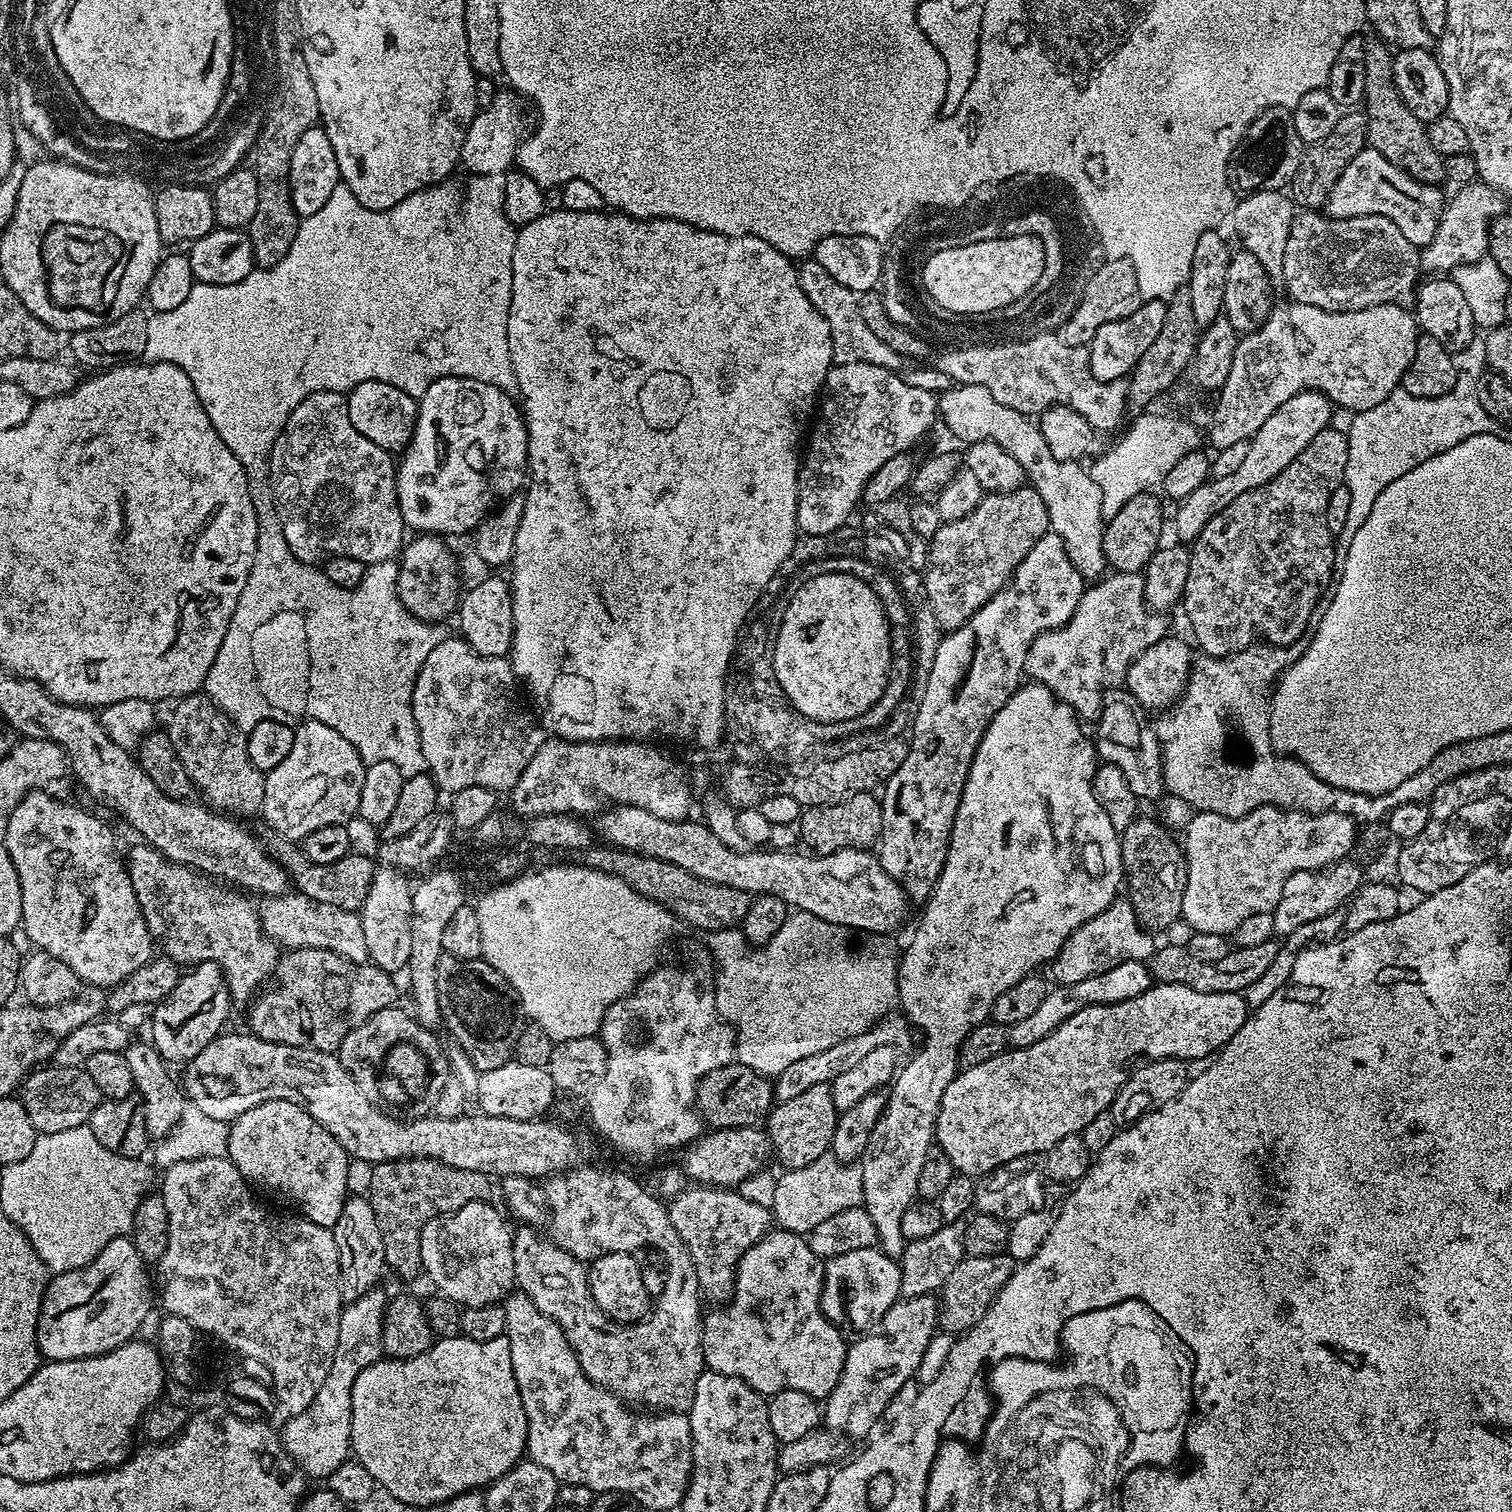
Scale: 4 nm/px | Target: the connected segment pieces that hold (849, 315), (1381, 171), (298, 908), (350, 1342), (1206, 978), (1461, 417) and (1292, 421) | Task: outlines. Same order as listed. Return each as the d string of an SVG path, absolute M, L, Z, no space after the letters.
M815 258L805 259L799 265L798 282L802 286L806 298L810 298L810 302L814 302L814 306L824 315L830 326L832 359L835 363L866 362L883 368L899 369L902 357L890 346L886 346L886 342L882 342L882 338L878 338L878 334L874 334L874 330L866 324L858 307L857 293L839 284L837 279Z
M1364 147L1349 162L1338 182L1330 191L1327 203L1327 215L1334 219L1354 219L1362 215L1382 215L1398 224L1402 234L1413 244L1429 244L1440 226L1440 216L1444 213L1446 196L1435 184L1424 184L1403 172L1394 162L1390 162L1377 148Z
M299 894L263 899L260 913L261 928L265 936L270 937L279 947L291 951L306 948L326 949L359 964L369 961L364 922L359 913L329 904L320 907L308 897Z
M380 1290L367 1292L359 1299L343 1305L338 1322L338 1346L334 1346L334 1362L330 1362L330 1374L326 1374L326 1382L318 1394L314 1394L314 1402L302 1410L302 1414L288 1416L284 1429L279 1429L280 1442L293 1465L305 1477L327 1481L330 1472L324 1469L324 1456L332 1468L340 1468L349 1459L352 1451L350 1438L350 1422L352 1421L352 1387L358 1374L366 1370L366 1366L375 1364L381 1359L382 1330L384 1329L384 1312L389 1297L383 1296Z
M1271 939L1260 946L1232 948L1217 963L1201 962L1195 959L1189 947L1172 944L1161 945L1148 962L1152 977L1157 983L1186 985L1190 990L1201 991L1202 994L1243 993L1248 986L1259 980L1272 966L1272 962L1280 952L1280 944Z
M1464 374L1457 375L1454 390L1441 396L1418 398L1397 390L1378 402L1378 406L1357 412L1354 426L1350 426L1347 433L1348 461L1344 478L1349 498L1356 496L1356 508L1350 508L1352 524L1346 524L1347 528L1356 528L1356 524L1368 516L1372 496L1384 488L1384 480L1400 476L1404 468L1412 468L1412 464L1416 464L1416 460L1424 460L1428 452L1448 448L1448 444L1456 444L1456 440L1460 440L1460 436L1468 436L1468 432L1488 432L1488 428L1496 428L1499 423L1492 424L1493 420L1486 410L1482 410L1477 381Z
M1315 390L1299 392L1290 398L1290 402L1282 402L1282 406L1278 406L1278 410L1274 410L1274 414L1270 414L1270 418L1266 418L1266 422L1262 422L1260 429L1252 435L1248 441L1250 450L1246 459L1238 470L1234 470L1234 474L1226 474L1226 478L1209 478L1205 484L1198 486L1198 490L1194 490L1194 494L1179 501L1174 519L1176 532L1181 536L1177 537L1184 542L1195 541L1210 518L1226 510L1234 498L1242 498L1242 494L1278 478L1278 474L1282 474L1282 470L1286 470L1286 466L1290 466L1290 462L1294 462L1294 458L1298 458L1298 454L1302 454L1310 442L1314 442L1314 434L1331 425L1333 407L1332 401L1324 393Z

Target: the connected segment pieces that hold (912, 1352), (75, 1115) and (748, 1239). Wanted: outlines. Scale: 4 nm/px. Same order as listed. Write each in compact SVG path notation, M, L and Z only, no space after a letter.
M935 1295L900 1300L880 1321L878 1330L861 1335L857 1344L848 1344L842 1374L822 1404L825 1429L841 1437L864 1436L876 1423L884 1420L884 1411L890 1406L894 1394L919 1373L922 1354L926 1354L926 1346L930 1346L938 1331L940 1310Z
M40 1066L29 1072L18 1092L18 1099L26 1106L37 1133L58 1134L62 1130L85 1127L102 1099L98 1086L94 1086L94 1078L90 1078L83 1067L44 1067L48 1066Z
M711 1186L689 1187L669 1204L672 1205L669 1208L667 1205L666 1215L694 1262L694 1279L699 1291L707 1299L709 1296L720 1300L716 1302L727 1301L736 1282L740 1259L773 1227L771 1211L756 1200L747 1200L740 1190Z

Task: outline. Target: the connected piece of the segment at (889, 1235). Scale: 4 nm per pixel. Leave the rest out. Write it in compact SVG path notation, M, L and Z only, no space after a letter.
M1035 682L1025 683L1017 688L1006 706L993 718L982 742L976 748L975 758L972 760L971 774L968 776L967 786L964 788L956 821L952 827L952 841L948 843L948 857L944 863L940 880L932 895L923 905L923 908L925 907L924 917L921 918L920 925L917 926L916 933L913 934L912 941L908 944L908 949L902 952L899 957L900 973L896 975L900 991L898 1004L901 1009L904 1007L902 1009L903 1015L910 1021L911 1027L916 1030L920 1028L925 1040L924 1048L917 1052L916 1057L908 1065L905 1063L893 1079L890 1085L892 1093L889 1091L886 1096L884 1117L880 1119L878 1126L874 1126L872 1141L868 1143L867 1159L862 1164L864 1174L864 1203L862 1206L868 1211L876 1227L878 1247L887 1256L899 1258L904 1252L906 1241L900 1229L902 1214L906 1214L908 1207L917 1199L918 1178L922 1174L922 1166L926 1162L926 1158L934 1148L936 1119L938 1118L938 1110L942 1106L942 1094L946 1094L946 1086L950 1086L950 1082L962 1068L960 1053L964 1039L979 1024L983 1024L989 1019L994 1002L999 996L1006 994L1006 990L1010 990L1010 986L1028 979L1029 976L1040 970L1044 963L1045 967L1049 962L1055 960L1066 940L1080 926L1090 922L1098 914L1102 914L1121 895L1124 884L1124 867L1122 866L1120 833L1114 830L1114 826L1110 826L1110 818L1106 818L1106 810L1102 810L1102 806L1094 794L1092 779L1096 773L1098 757L1093 741L1091 739L1088 741L1084 737L1084 732L1080 727L1082 724L1076 711L1066 701L1059 700L1045 684Z

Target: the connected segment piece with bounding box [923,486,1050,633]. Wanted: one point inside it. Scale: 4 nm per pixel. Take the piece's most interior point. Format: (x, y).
(973, 558)

